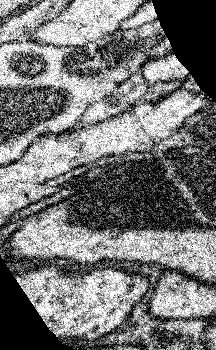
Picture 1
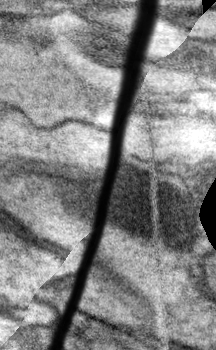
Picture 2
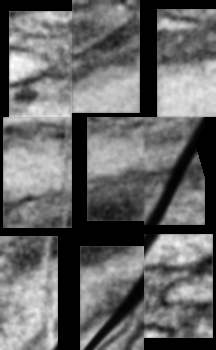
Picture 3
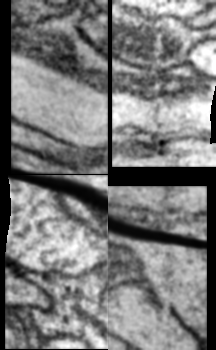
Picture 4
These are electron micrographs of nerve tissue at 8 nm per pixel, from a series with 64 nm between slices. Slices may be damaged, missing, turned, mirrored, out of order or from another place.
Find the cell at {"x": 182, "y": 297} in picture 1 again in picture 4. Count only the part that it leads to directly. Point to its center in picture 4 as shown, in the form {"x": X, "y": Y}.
{"x": 129, "y": 309}

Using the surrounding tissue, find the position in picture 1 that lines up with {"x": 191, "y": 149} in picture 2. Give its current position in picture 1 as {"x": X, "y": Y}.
{"x": 181, "y": 117}

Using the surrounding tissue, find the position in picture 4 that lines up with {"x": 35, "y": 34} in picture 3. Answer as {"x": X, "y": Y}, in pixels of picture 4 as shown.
{"x": 187, "y": 25}

